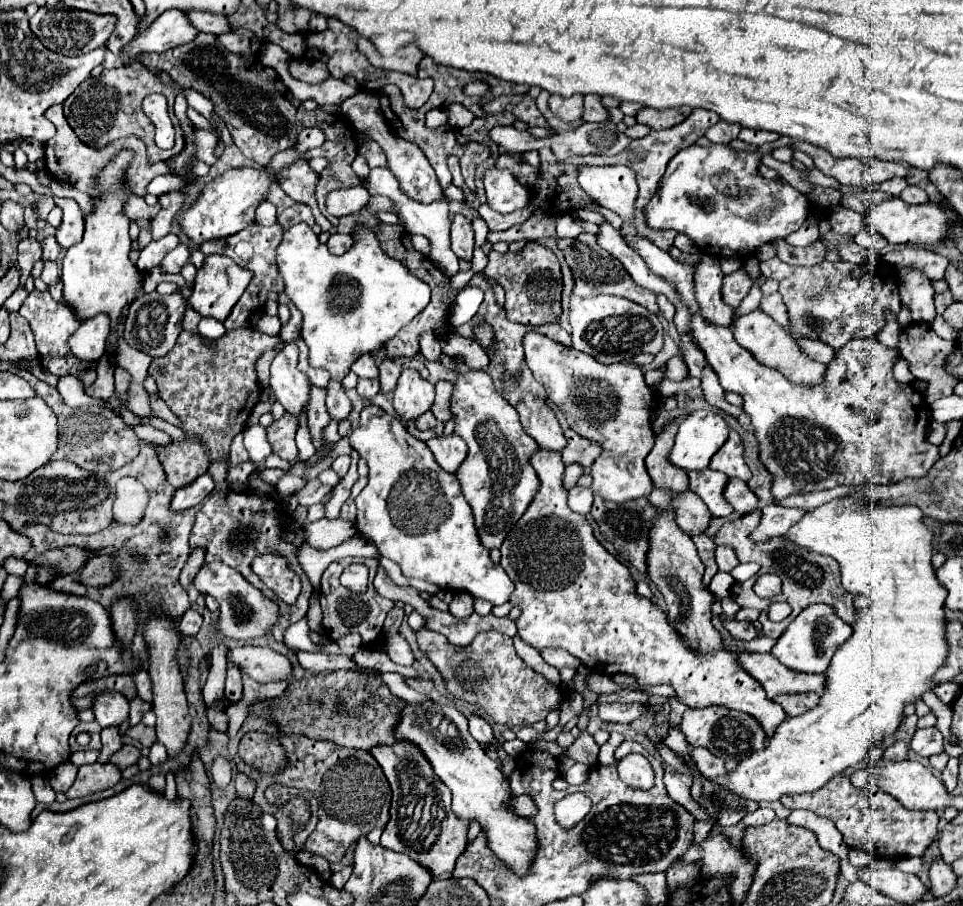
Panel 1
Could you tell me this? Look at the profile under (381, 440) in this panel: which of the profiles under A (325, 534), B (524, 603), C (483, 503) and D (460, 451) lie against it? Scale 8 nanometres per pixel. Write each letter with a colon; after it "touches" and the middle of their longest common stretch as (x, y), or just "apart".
A: touches (356, 527)
B: touches (510, 579)
C: touches (472, 513)
D: touches (436, 460)

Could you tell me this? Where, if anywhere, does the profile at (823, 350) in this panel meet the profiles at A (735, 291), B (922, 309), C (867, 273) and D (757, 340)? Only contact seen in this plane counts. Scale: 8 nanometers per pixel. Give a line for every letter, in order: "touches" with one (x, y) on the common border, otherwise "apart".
A: apart
B: apart
C: touches (819, 339)
D: touches (807, 354)

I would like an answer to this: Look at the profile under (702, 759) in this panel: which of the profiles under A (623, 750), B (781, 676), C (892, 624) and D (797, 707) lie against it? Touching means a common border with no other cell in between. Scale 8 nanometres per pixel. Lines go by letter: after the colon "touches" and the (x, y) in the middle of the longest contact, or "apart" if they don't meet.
A: apart
B: apart
C: touches (723, 776)
D: apart

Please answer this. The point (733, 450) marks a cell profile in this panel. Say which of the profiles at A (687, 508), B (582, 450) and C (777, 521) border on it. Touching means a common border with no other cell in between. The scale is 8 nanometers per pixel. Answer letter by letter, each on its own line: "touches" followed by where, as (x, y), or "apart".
A: apart
B: apart
C: apart

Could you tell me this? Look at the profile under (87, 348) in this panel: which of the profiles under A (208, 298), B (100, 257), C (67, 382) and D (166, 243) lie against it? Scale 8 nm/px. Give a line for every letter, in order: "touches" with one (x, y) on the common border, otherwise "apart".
A: apart
B: touches (102, 313)
C: apart
D: apart

